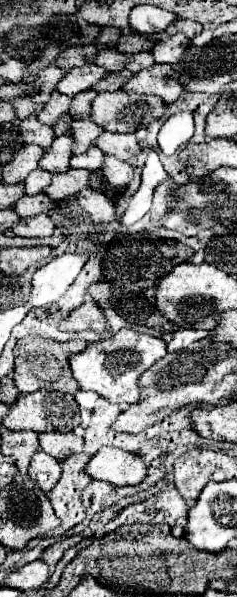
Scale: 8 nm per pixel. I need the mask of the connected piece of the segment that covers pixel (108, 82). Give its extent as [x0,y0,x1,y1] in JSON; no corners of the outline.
[92,71,132,93]

